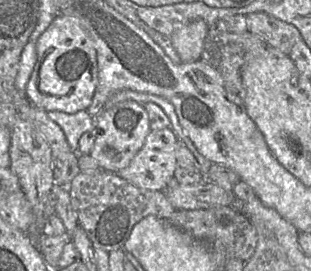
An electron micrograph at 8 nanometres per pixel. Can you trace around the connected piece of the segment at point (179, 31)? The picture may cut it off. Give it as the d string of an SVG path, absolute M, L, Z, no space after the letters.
M197 19L174 30L172 44L182 63L191 63L202 58L204 43L209 29L204 20Z

